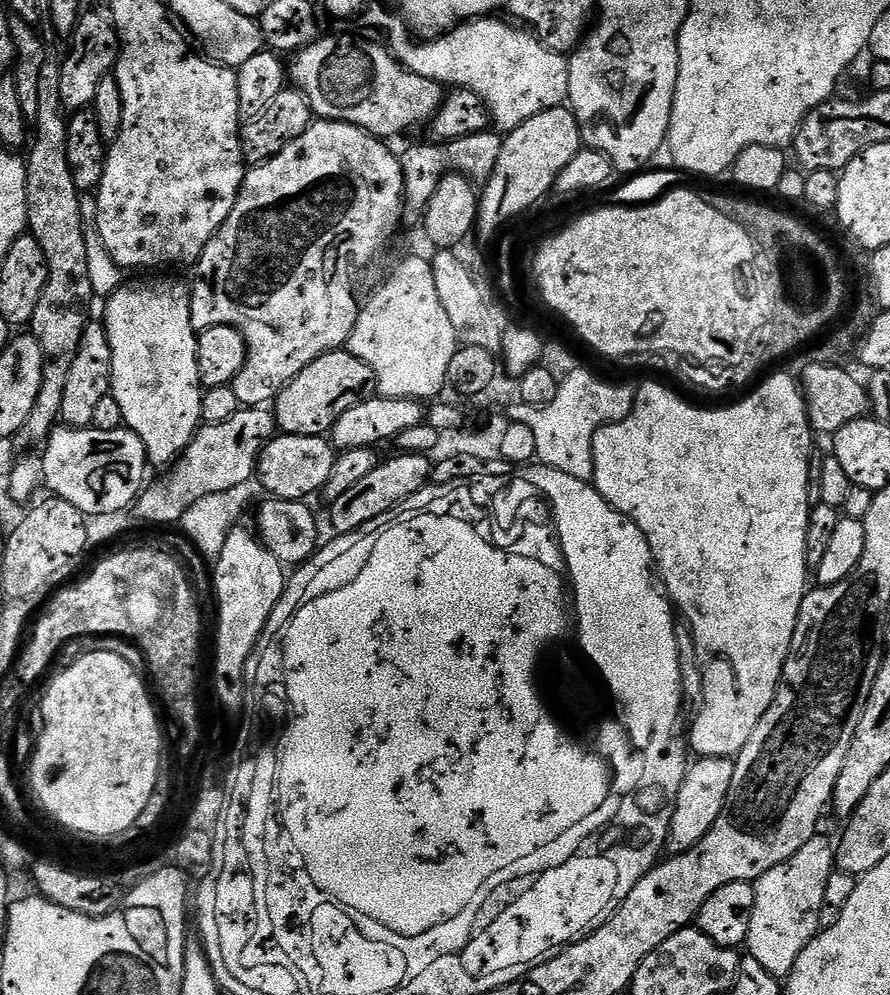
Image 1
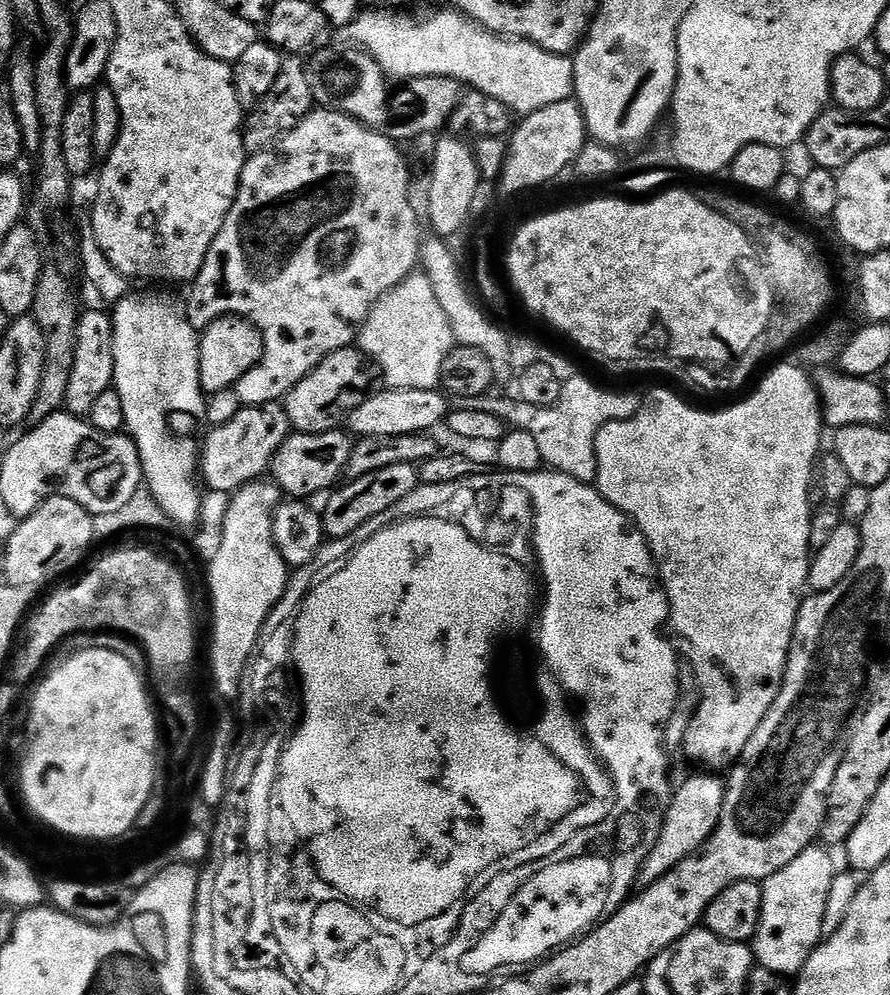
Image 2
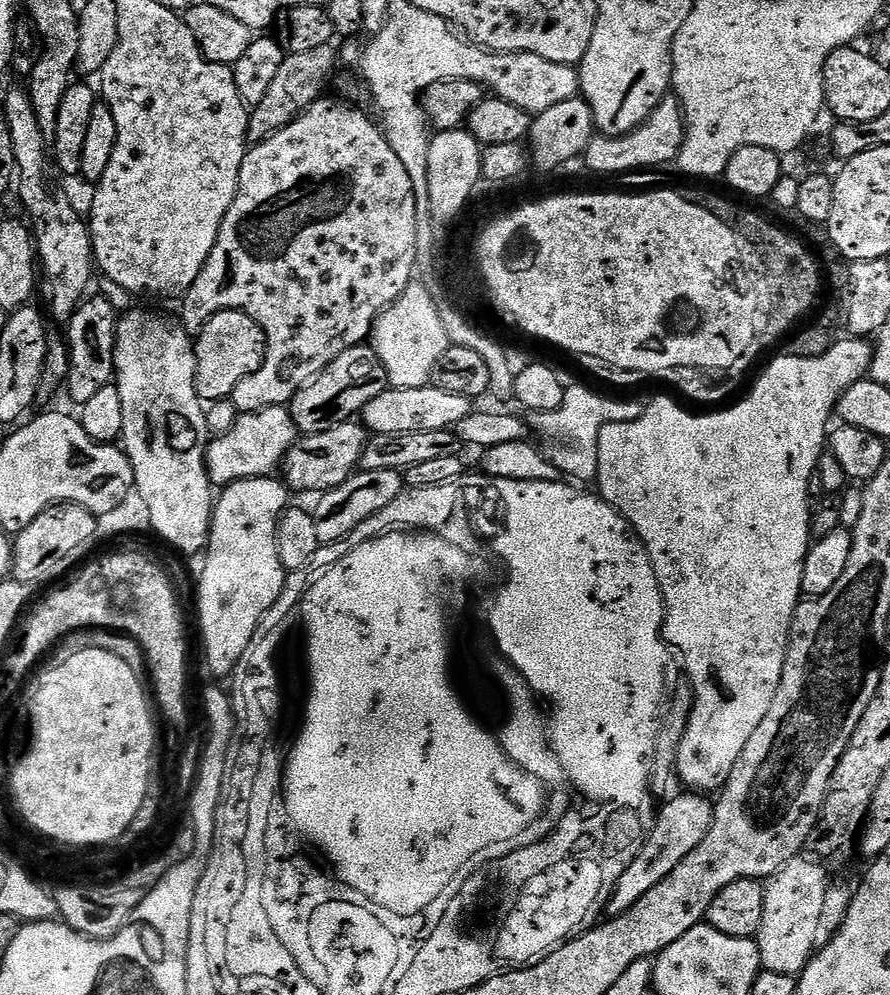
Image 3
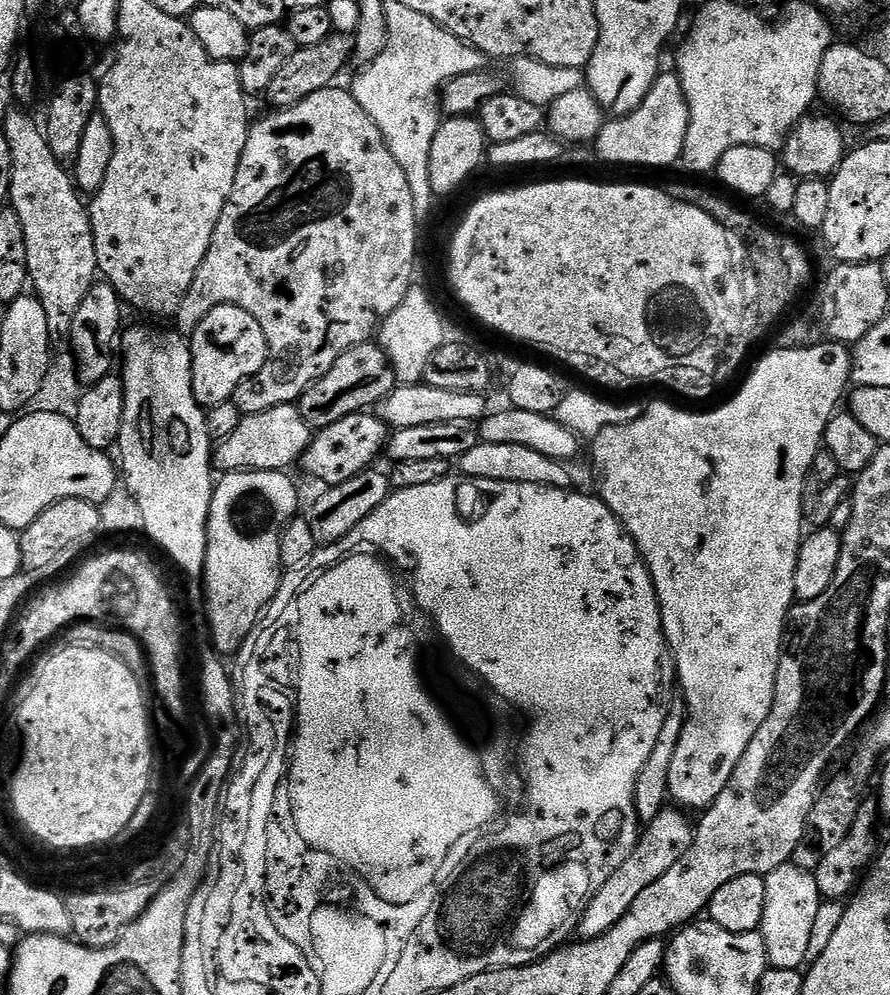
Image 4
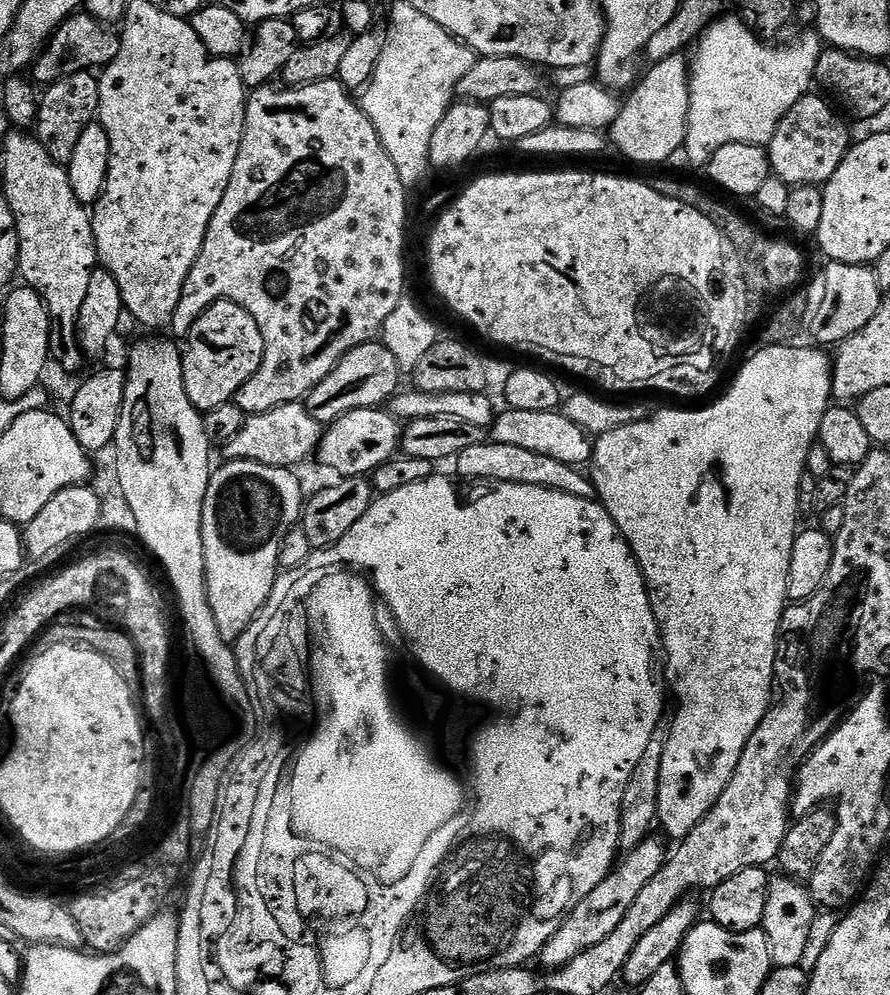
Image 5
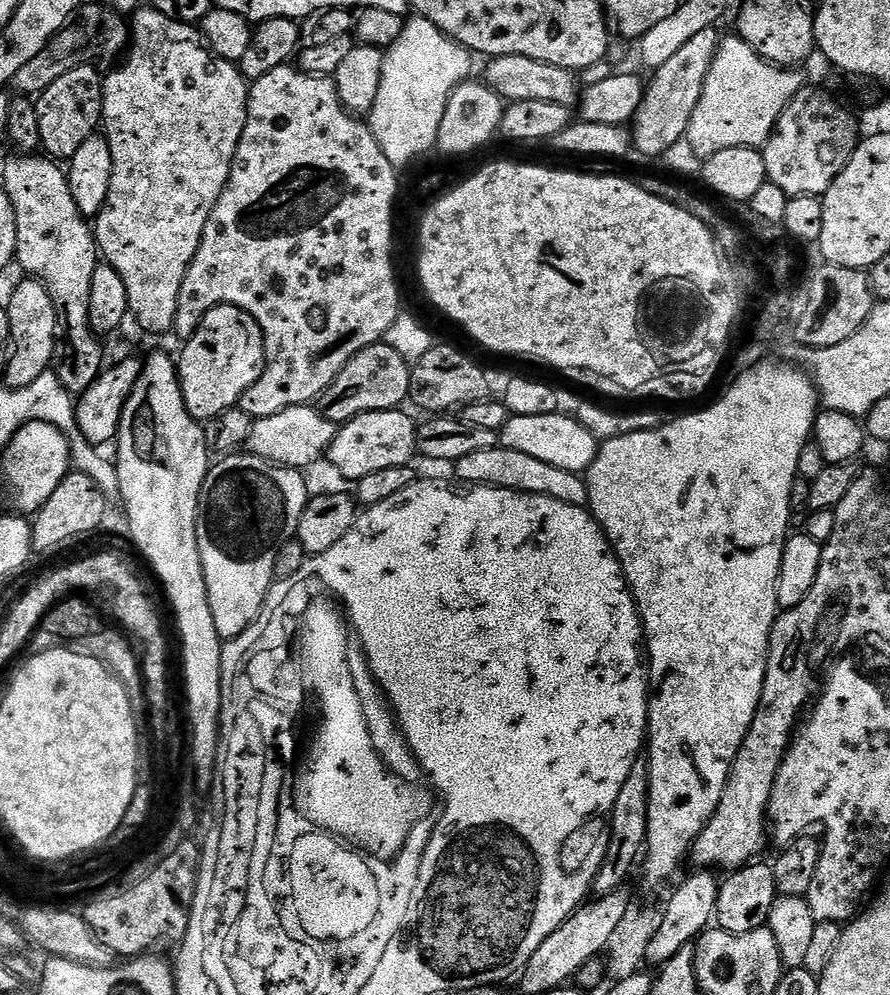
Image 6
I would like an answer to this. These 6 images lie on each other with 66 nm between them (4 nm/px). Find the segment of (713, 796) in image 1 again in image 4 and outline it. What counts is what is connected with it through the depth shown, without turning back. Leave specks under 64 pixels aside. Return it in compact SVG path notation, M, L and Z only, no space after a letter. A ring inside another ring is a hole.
M665 806L652 822L645 825L640 841L636 844L630 858L611 875L606 885L595 893L584 909L578 925L578 932L581 932L583 939L604 936L628 911L631 911L643 890L653 885L658 878L662 878L662 875L666 874L667 870L670 870L682 858L682 855L686 854L693 844L695 831L693 825L684 821L679 814L681 815L675 807Z

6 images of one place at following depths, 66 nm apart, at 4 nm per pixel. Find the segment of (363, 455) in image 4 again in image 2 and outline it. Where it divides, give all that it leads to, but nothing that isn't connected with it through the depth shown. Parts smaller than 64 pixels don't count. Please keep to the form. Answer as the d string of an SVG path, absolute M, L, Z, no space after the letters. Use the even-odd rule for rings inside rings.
M344 430L322 434L293 431L274 454L270 469L271 479L288 498L312 498L308 496L315 492L327 493L344 476L344 467L350 458L353 443L353 437Z

